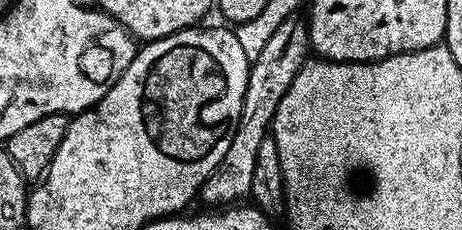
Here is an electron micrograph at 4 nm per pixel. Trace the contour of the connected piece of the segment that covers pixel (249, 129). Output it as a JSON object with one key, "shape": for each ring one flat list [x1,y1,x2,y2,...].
{"shape":[[294,17,283,21,267,45,263,45,263,53,257,60,250,62,247,77,247,93,243,93,243,109,239,113,239,125,235,129,235,137,231,137,231,145,227,153,223,153,223,161,215,165,215,169,203,181,199,192,200,202,210,203,210,208,221,209,226,205,237,205,246,198,251,189,251,180,255,174,255,156,259,153,259,145,270,134,273,118,279,109,279,101,291,89,291,81,301,72,310,54,309,29,306,20]]}

